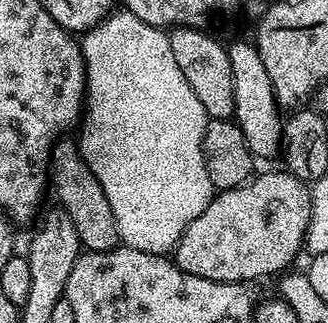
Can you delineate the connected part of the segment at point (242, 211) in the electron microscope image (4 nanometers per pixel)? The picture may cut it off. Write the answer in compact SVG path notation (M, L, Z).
M280 171L257 174L237 188L218 191L177 243L177 265L187 274L232 284L284 273L305 248L311 194L306 181Z

